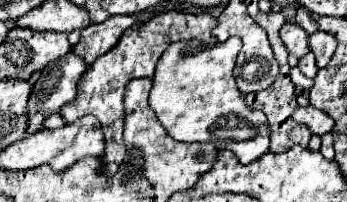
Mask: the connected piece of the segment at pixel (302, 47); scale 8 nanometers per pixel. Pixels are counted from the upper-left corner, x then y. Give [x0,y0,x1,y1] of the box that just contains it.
[281,22,309,58]

